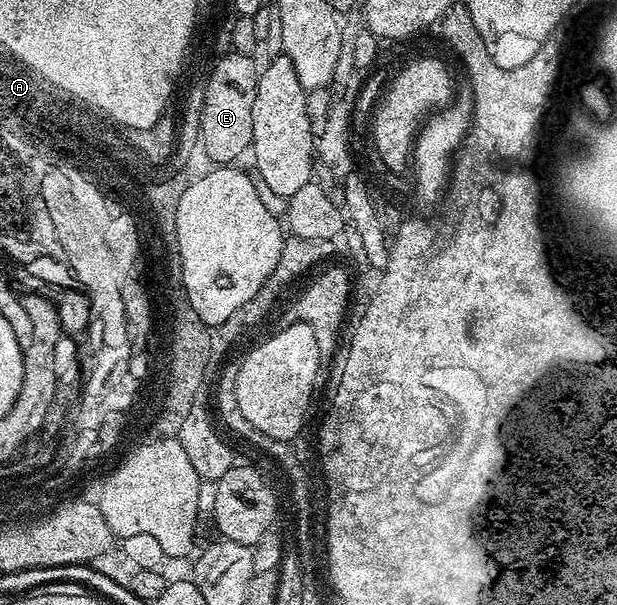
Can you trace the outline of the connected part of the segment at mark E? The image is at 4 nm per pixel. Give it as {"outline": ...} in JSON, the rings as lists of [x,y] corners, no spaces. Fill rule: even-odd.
{"outline":[[[229,51],[218,58],[213,69],[205,78],[206,89],[203,95],[200,148],[212,157],[230,157],[234,163],[250,152],[253,144],[253,124],[251,111],[255,107],[255,91],[259,65],[248,53]]]}

